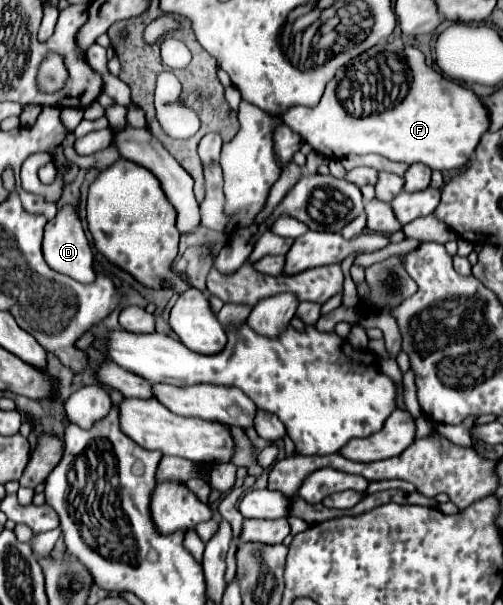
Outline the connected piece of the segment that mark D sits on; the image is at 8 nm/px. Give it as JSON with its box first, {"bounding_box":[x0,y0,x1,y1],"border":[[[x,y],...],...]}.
{"bounding_box":[43,205,97,283],"border":[[[65,205],[63,209],[59,209],[55,219],[45,225],[43,257],[45,257],[47,265],[51,269],[55,269],[57,273],[63,273],[79,283],[93,283],[95,281],[97,271],[95,271],[95,261],[93,261],[93,249],[85,237],[85,231],[83,231],[83,225],[81,225],[81,219],[79,219],[75,207]]]}

